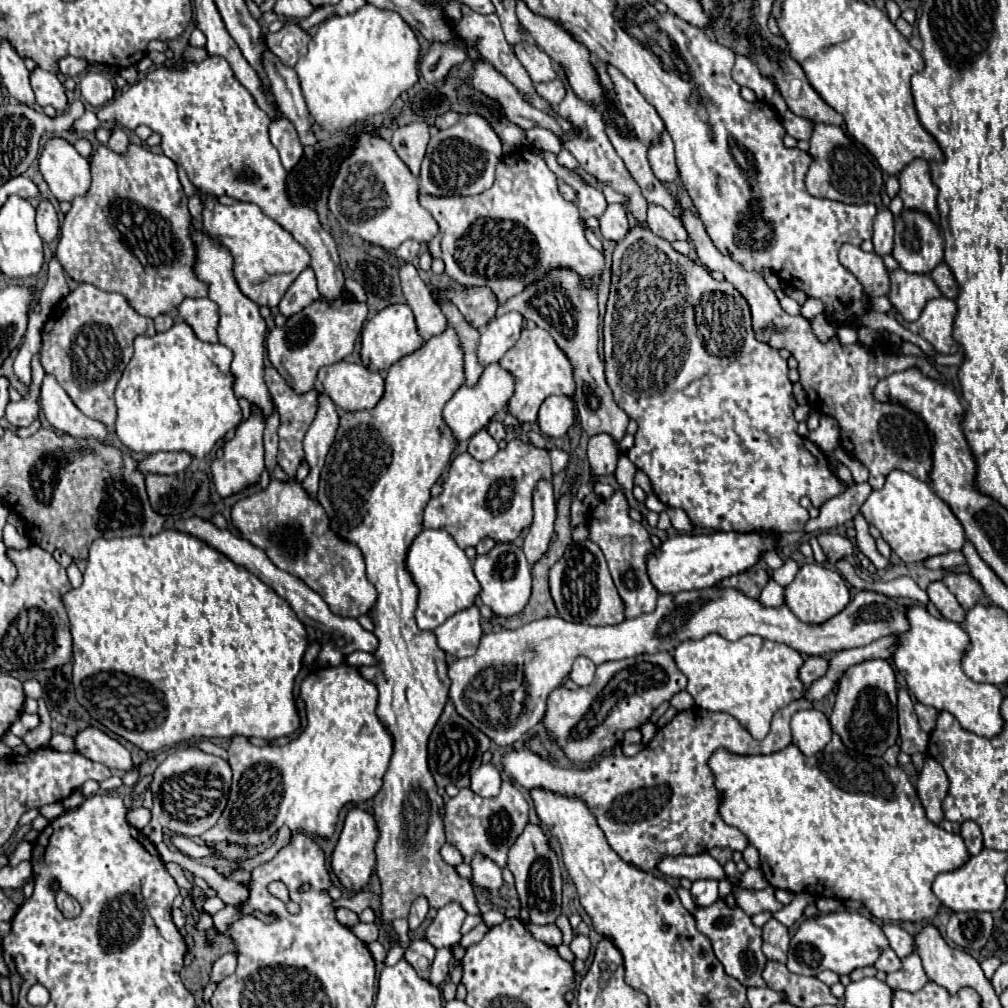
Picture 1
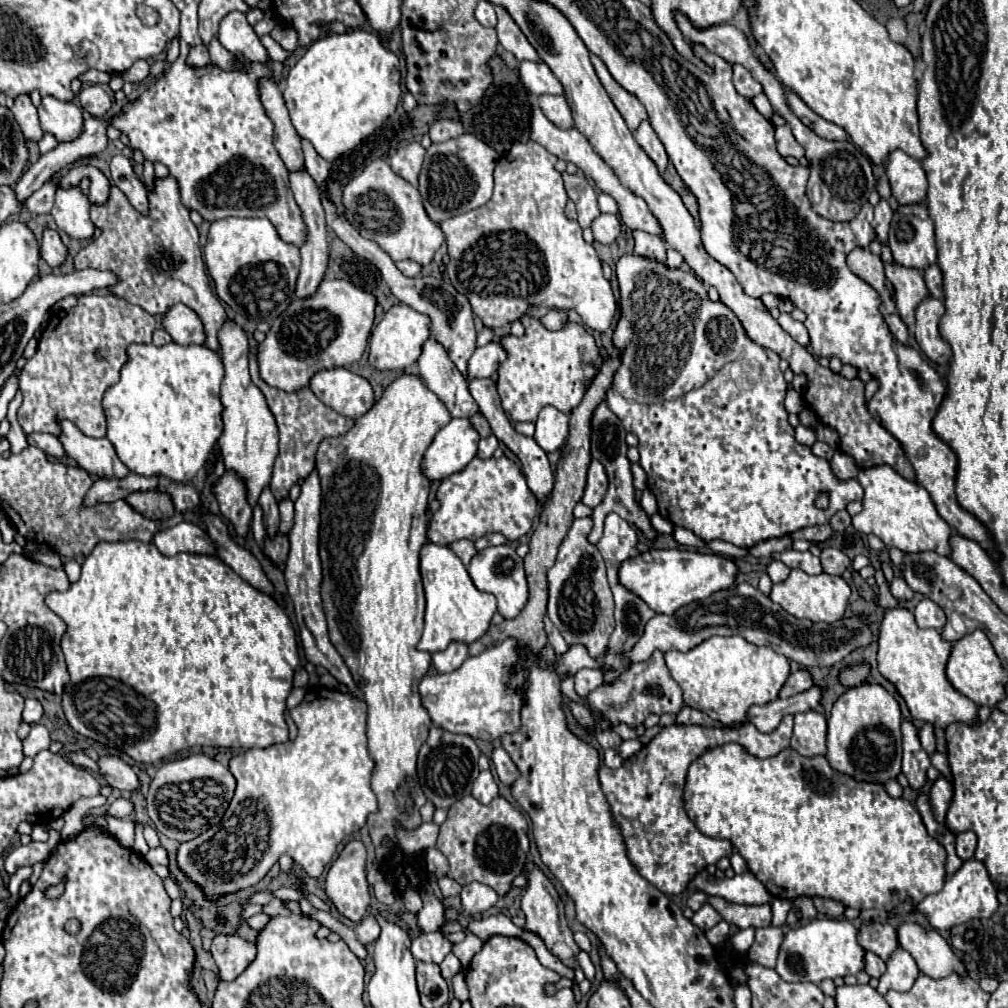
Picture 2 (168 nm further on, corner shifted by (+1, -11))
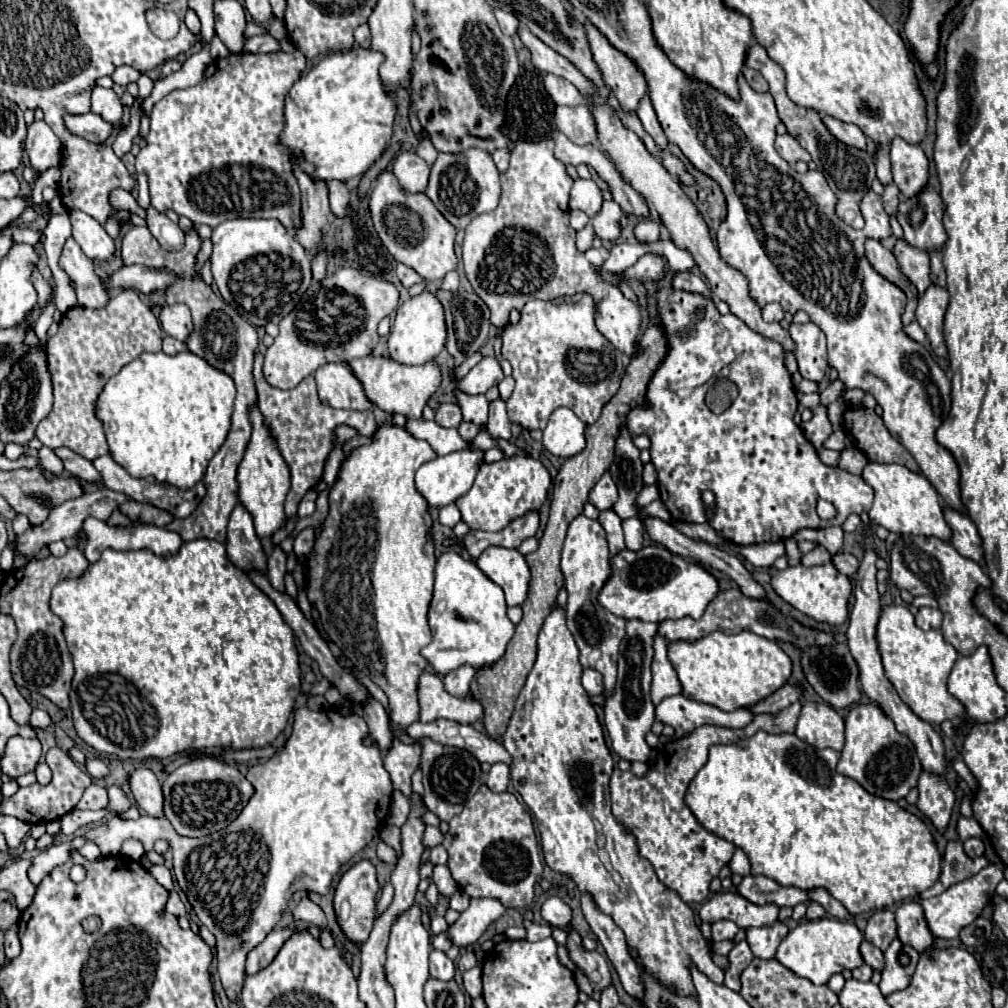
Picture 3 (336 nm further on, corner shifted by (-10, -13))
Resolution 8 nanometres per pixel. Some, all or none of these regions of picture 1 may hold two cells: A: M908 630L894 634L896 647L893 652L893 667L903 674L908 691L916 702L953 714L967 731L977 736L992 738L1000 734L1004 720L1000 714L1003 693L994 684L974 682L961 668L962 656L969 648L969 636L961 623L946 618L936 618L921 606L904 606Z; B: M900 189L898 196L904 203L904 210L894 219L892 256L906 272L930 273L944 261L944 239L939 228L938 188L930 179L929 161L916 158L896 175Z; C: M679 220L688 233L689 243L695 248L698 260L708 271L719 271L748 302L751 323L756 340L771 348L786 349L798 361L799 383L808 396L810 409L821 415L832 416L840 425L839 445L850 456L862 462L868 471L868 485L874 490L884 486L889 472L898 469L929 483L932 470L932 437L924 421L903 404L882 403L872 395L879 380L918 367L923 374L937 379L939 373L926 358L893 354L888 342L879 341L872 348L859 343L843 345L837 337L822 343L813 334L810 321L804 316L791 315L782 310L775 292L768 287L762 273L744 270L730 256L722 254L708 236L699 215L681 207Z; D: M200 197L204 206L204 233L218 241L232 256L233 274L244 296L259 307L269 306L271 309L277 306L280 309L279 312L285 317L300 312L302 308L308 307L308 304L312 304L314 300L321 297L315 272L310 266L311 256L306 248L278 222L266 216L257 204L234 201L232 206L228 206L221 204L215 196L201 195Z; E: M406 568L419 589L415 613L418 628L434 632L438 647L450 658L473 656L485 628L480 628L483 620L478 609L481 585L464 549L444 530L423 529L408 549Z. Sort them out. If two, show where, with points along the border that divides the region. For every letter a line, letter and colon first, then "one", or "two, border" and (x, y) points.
A: one
B: two, border (904, 208), (908, 207), (924, 211), (938, 223)
C: one
D: two, border (309, 265), (291, 282), (279, 300), (278, 306)
E: two, border (477, 605), (470, 605), (450, 615), (433, 631)

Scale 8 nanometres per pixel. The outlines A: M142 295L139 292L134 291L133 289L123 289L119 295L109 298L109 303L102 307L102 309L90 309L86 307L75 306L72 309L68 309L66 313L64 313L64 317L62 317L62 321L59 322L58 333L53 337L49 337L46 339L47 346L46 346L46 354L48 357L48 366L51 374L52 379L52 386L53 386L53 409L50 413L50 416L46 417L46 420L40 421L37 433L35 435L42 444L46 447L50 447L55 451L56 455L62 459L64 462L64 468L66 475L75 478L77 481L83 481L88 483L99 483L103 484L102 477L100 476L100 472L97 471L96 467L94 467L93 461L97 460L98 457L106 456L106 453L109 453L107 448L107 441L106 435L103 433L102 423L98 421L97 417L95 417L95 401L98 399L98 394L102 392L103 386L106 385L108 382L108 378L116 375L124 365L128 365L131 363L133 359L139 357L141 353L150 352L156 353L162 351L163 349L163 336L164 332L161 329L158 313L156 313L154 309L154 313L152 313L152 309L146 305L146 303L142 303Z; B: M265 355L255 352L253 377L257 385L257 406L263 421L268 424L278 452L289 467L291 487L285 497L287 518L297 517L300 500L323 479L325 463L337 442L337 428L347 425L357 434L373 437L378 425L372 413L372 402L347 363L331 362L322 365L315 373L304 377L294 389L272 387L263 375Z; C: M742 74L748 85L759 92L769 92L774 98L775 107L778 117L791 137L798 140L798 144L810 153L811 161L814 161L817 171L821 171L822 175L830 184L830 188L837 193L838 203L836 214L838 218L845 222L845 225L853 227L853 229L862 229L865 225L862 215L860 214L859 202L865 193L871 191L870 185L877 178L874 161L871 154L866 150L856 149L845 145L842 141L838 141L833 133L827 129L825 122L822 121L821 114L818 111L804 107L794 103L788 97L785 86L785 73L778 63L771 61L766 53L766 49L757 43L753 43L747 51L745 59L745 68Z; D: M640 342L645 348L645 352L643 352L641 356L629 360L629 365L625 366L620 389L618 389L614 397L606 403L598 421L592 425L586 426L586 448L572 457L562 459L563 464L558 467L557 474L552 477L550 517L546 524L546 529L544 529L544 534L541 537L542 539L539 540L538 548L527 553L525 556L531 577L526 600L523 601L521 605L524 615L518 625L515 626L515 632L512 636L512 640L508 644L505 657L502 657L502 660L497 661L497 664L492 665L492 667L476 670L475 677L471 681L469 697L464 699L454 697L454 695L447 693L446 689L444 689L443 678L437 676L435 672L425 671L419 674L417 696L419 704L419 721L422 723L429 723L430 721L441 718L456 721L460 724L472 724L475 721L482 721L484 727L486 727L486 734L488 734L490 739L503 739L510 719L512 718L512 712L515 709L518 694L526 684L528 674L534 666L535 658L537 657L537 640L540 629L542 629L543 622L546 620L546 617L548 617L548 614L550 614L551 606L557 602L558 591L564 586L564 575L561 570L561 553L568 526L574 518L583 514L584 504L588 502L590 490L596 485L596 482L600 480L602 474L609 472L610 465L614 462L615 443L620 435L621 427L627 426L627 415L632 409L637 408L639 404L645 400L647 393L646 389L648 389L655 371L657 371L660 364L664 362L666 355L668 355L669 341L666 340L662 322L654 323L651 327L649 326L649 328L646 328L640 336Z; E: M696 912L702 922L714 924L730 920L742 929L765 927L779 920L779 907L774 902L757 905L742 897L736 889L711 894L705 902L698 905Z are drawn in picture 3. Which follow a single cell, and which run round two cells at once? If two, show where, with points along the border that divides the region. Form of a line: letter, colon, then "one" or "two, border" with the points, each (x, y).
A: two, border (53, 449), (67, 447), (80, 456), (92, 461)
B: two, border (313, 374), (317, 397), (324, 404), (334, 408), (371, 410)
C: two, border (745, 67), (755, 68), (767, 83), (769, 91)
D: two, border (469, 696), (481, 705), (481, 720)
E: one

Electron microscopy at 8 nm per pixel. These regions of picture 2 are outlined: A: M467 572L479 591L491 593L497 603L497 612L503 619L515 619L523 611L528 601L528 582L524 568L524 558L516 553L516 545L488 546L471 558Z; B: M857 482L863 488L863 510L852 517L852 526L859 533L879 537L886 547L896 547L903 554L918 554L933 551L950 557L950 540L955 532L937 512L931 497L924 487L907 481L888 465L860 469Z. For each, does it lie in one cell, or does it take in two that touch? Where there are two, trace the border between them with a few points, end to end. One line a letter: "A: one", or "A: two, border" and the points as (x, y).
A: one
B: one

